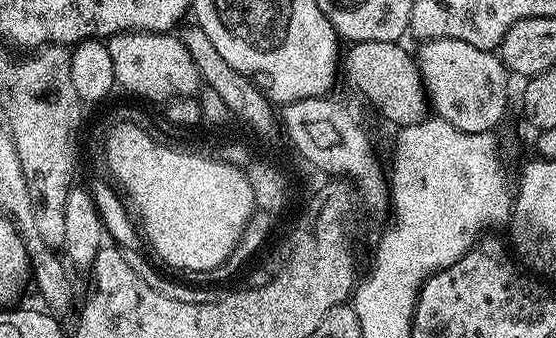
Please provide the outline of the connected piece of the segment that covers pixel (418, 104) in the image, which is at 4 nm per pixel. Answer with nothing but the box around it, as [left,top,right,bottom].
[344,41,430,128]

